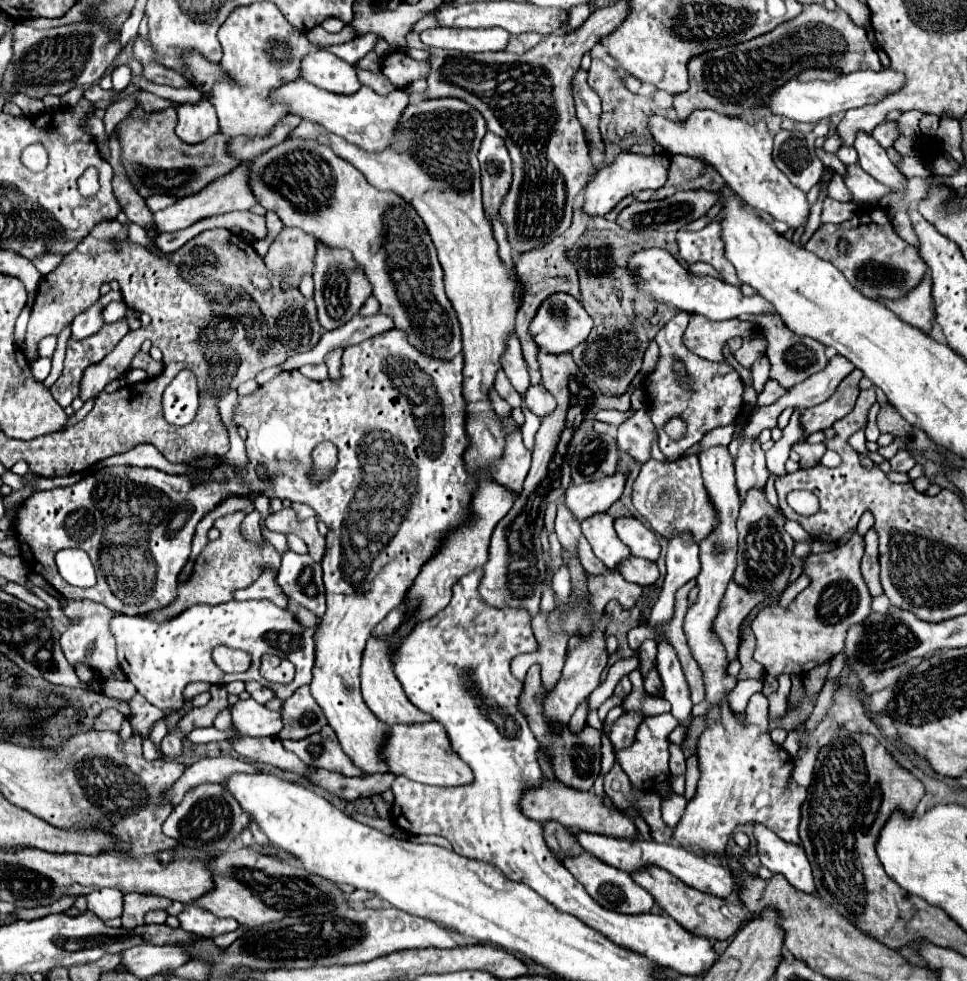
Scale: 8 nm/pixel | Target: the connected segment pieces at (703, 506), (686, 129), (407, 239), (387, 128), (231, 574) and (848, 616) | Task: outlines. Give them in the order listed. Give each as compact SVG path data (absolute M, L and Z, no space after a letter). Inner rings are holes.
M696 455L682 457L674 463L662 463L656 459L646 461L634 483L632 503L652 525L652 529L666 539L678 537L678 533L690 533L690 537L700 543L710 535L712 527L716 525L716 511L710 505L706 489L702 485Z
M696 109L686 121L670 121L662 115L650 115L650 135L654 141L672 155L688 155L700 159L708 167L716 169L728 187L736 191L750 207L768 211L778 221L798 229L808 215L806 193L800 191L772 161L772 141L766 121L744 121L740 117L728 117L710 109Z
M308 139L284 141L268 149L264 155L252 159L250 167L250 183L258 203L268 211L278 213L284 227L298 227L328 247L348 249L352 253L354 261L358 267L362 267L372 285L372 295L380 303L380 313L392 317L394 327L408 335L410 345L442 361L450 361L462 351L460 325L444 293L442 269L436 257L436 249L426 231L426 225L402 197L390 191L378 191L354 165L340 159L330 147Z
M294 79L294 81L286 81L278 89L272 89L270 101L274 101L276 105L286 105L288 115L298 115L306 121L314 121L366 151L380 151L392 141L396 123L398 123L404 107L408 105L408 95L394 91L394 93L382 97L382 95L374 93L368 85L362 85L362 89L358 89L358 93L340 95L340 93L330 93L330 91L318 89L316 85L310 85L304 79Z
M234 511L226 517L220 517L214 521L214 527L220 531L220 537L216 541L210 541L206 549L202 549L200 557L194 563L194 571L190 579L178 587L178 597L174 603L150 613L154 621L168 621L170 617L176 617L184 609L196 603L208 603L208 605L218 605L226 603L232 599L236 589L244 589L254 583L262 575L264 569L279 569L282 555L268 543L258 545L252 541L246 541L244 535L240 533L240 523L242 523L242 511Z
M854 533L848 543L836 545L836 549L828 553L808 555L802 573L810 577L810 585L786 611L780 607L768 607L756 615L752 623L756 635L754 659L764 665L768 675L778 677L782 673L808 673L844 649L850 625L862 623L872 611L872 595L860 575L862 553L864 539Z

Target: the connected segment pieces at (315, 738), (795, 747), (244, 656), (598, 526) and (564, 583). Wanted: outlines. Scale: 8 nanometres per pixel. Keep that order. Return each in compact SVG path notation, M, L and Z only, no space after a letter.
M328 725L322 727L322 731L306 737L306 739L282 741L282 745L288 751L296 753L310 767L328 769L328 771L336 771L342 775L356 775L356 777L364 775L364 777L368 777L366 773L362 773L362 769L354 767L354 763L350 759L346 759L346 753L338 745L336 733Z
M796 730L790 731L781 747L789 753L791 758L795 758L800 749L798 732Z
M216 647L212 652L214 663L226 671L226 673L236 673L236 671L246 671L250 667L250 655L244 651L228 649L228 647Z
M596 513L594 517L582 521L582 533L592 545L596 557L610 571L616 571L616 565L630 555L630 549L618 539L614 531L614 519L608 513Z
M562 565L558 569L558 573L554 575L554 591L556 591L556 597L566 601L568 599L568 593L570 593L570 573L568 573L568 567Z

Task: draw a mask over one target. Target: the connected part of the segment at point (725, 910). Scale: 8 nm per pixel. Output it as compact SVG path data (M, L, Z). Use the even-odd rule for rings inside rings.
M646 865L644 869L636 871L632 879L654 897L654 901L660 905L662 911L666 911L682 927L686 927L688 931L696 935L702 935L708 939L726 939L734 935L740 929L740 925L744 925L750 919L750 913L746 913L740 903L734 903L732 899L720 899L720 897L702 893L698 889L690 889L686 883L678 881L678 877L674 877L672 873L658 869L658 865Z

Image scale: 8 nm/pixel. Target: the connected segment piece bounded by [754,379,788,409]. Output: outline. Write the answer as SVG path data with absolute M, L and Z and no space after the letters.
M768 379L766 385L764 385L764 389L762 389L762 393L758 395L758 403L756 403L754 409L762 407L762 405L770 405L772 401L778 401L778 397L782 397L782 393L788 393L788 389L782 387L778 381Z

